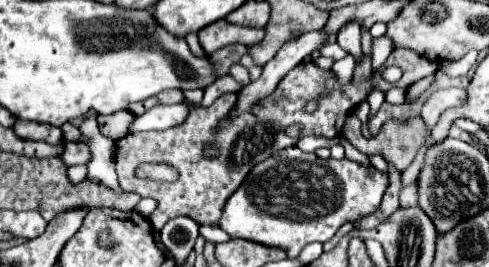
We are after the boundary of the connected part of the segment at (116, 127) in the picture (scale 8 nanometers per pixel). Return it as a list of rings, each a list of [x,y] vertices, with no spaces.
[[[120,110],[112,116],[98,116],[98,126],[100,126],[100,132],[104,136],[112,136],[112,138],[122,138],[126,134],[126,128],[128,128],[128,122],[132,122],[134,116],[128,114],[126,110]]]

